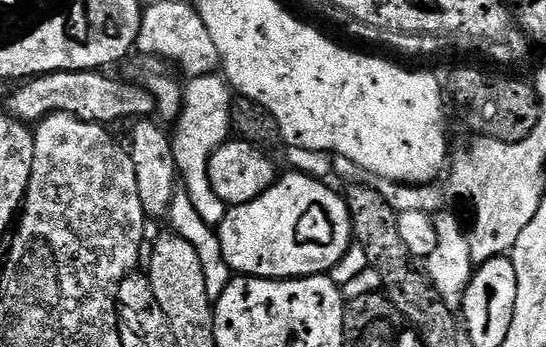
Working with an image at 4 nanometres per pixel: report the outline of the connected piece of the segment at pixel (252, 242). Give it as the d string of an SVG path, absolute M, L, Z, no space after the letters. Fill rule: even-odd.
M296 171L282 172L269 189L242 205L226 212L215 232L221 244L221 254L234 274L270 279L292 279L328 274L349 249L353 226L349 224L349 209L340 192L325 186L324 180Z

